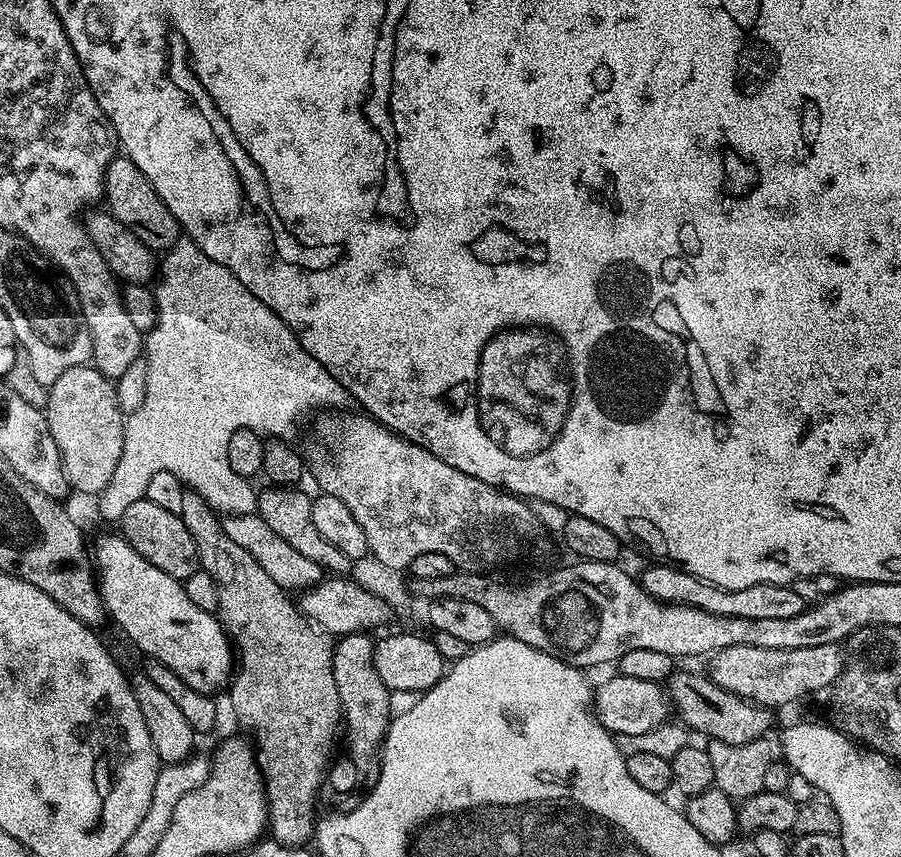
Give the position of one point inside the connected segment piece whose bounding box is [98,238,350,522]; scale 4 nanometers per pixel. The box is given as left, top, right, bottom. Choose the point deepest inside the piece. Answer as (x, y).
(219, 361)

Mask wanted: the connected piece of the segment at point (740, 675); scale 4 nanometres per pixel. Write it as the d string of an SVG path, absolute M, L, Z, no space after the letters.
M840 644L806 646L798 650L770 650L758 646L730 646L711 653L712 665L707 675L722 690L730 690L742 698L776 710L779 704L800 700L811 692L831 689L836 679L844 673L846 656L840 653Z

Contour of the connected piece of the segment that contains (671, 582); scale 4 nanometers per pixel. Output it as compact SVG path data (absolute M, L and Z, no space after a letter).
M656 562L653 565L653 568L646 569L642 574L639 573L638 583L649 596L653 596L656 600L662 600L666 604L689 604L691 608L701 608L710 614L729 616L730 618L754 618L755 620L794 618L798 614L802 614L806 607L806 601L797 594L795 587L787 584L755 584L754 586L746 586L746 590L726 590L708 584L705 580L700 580L698 577L690 575L689 572L685 572L683 568L675 567L671 563Z

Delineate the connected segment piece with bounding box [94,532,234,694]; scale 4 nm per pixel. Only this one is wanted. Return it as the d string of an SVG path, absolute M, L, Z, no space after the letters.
M112 532L98 537L96 548L94 544L94 571L105 613L120 624L145 657L170 666L186 686L199 692L216 694L229 683L234 672L234 645L213 613L198 610L190 602L181 581L150 566L123 535Z

